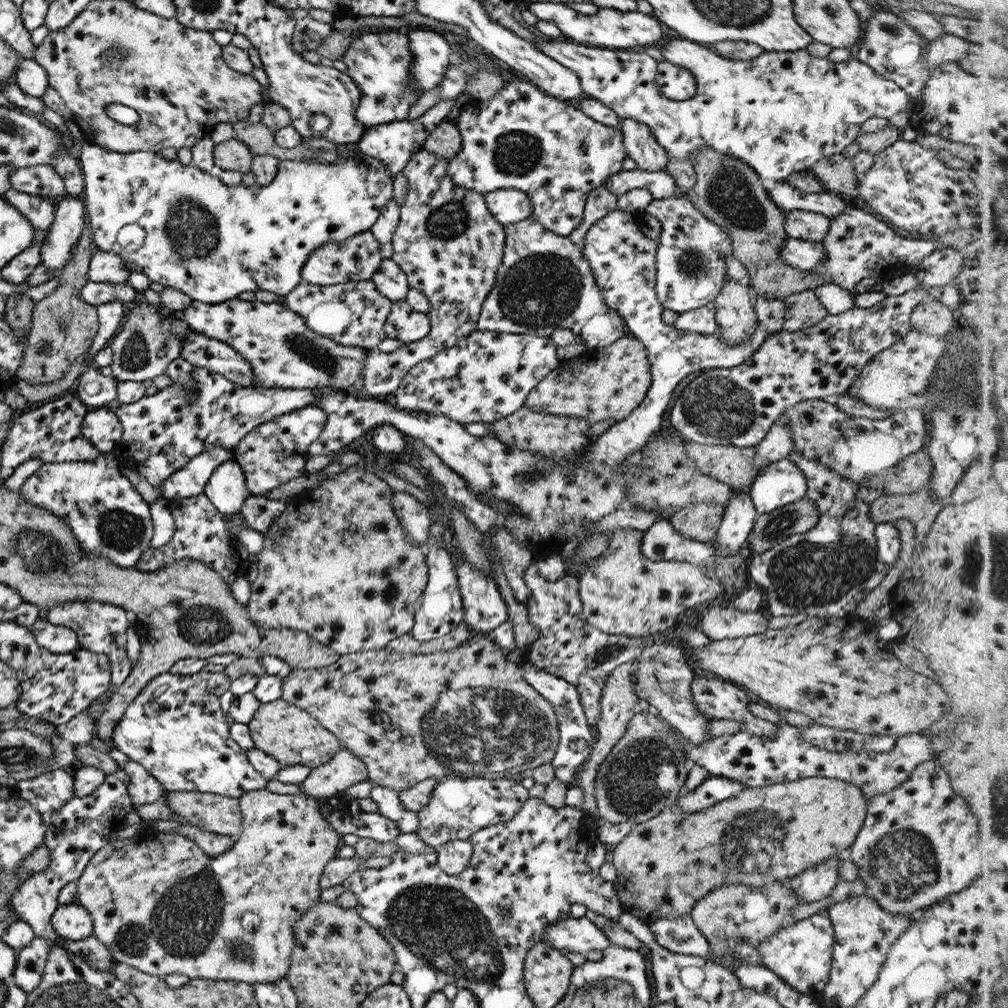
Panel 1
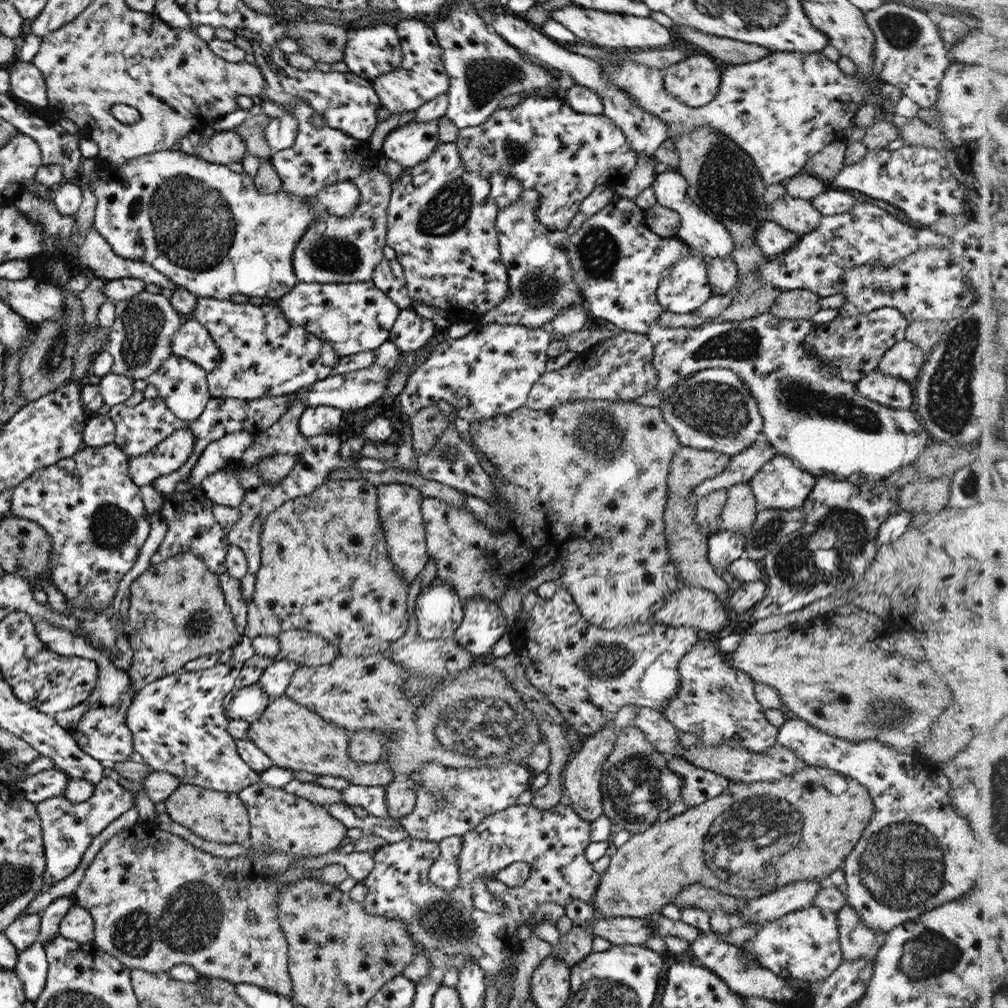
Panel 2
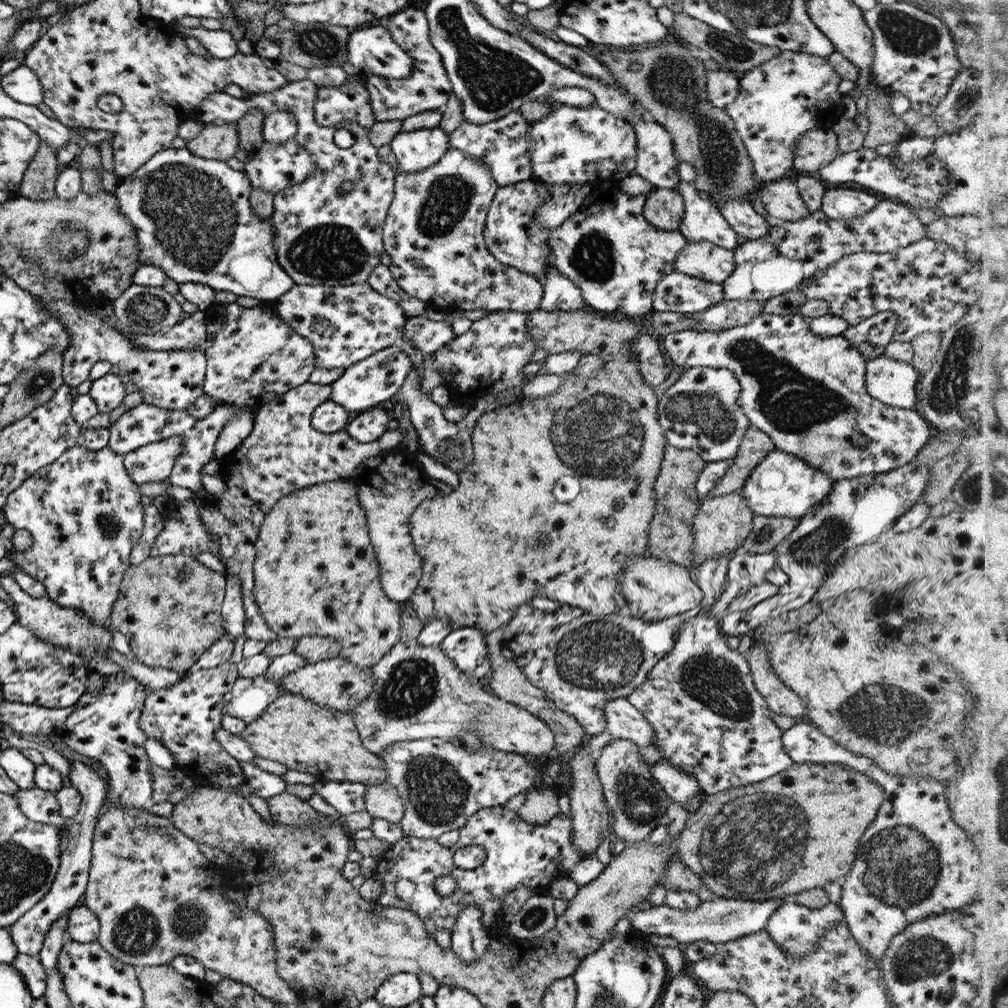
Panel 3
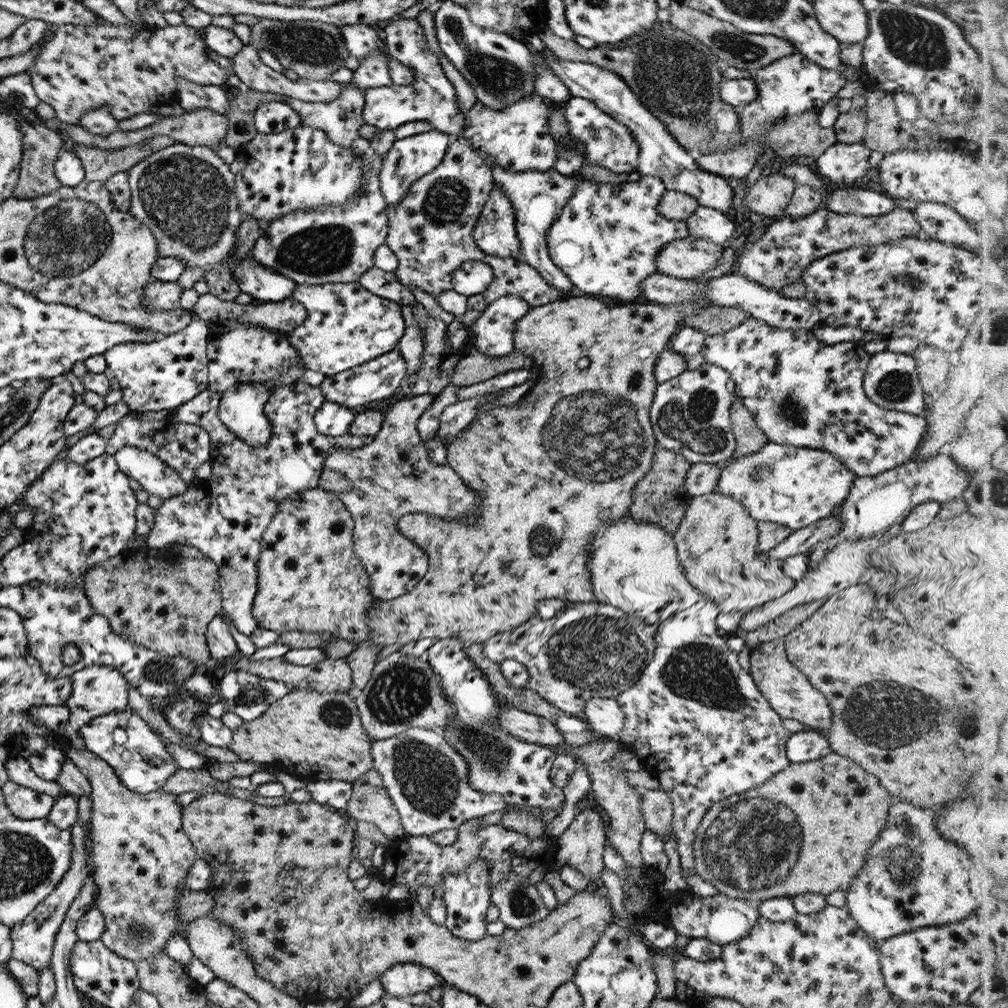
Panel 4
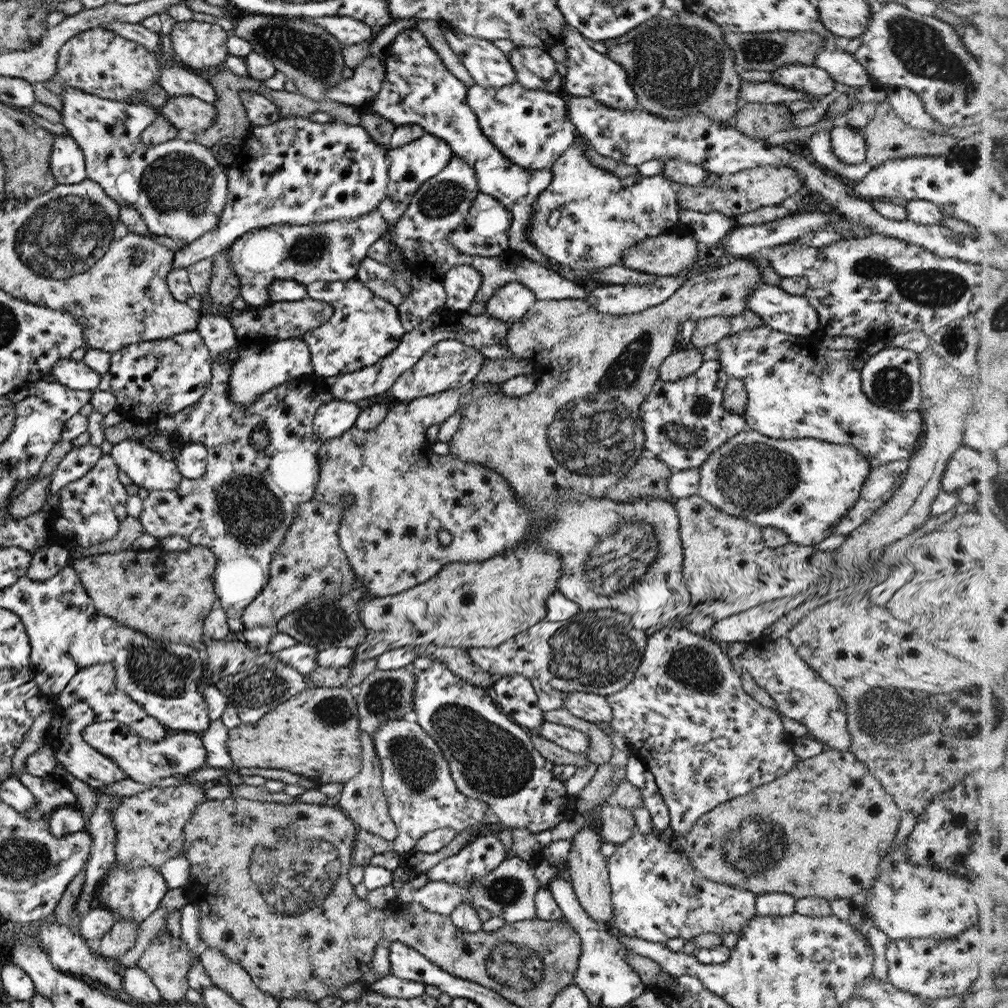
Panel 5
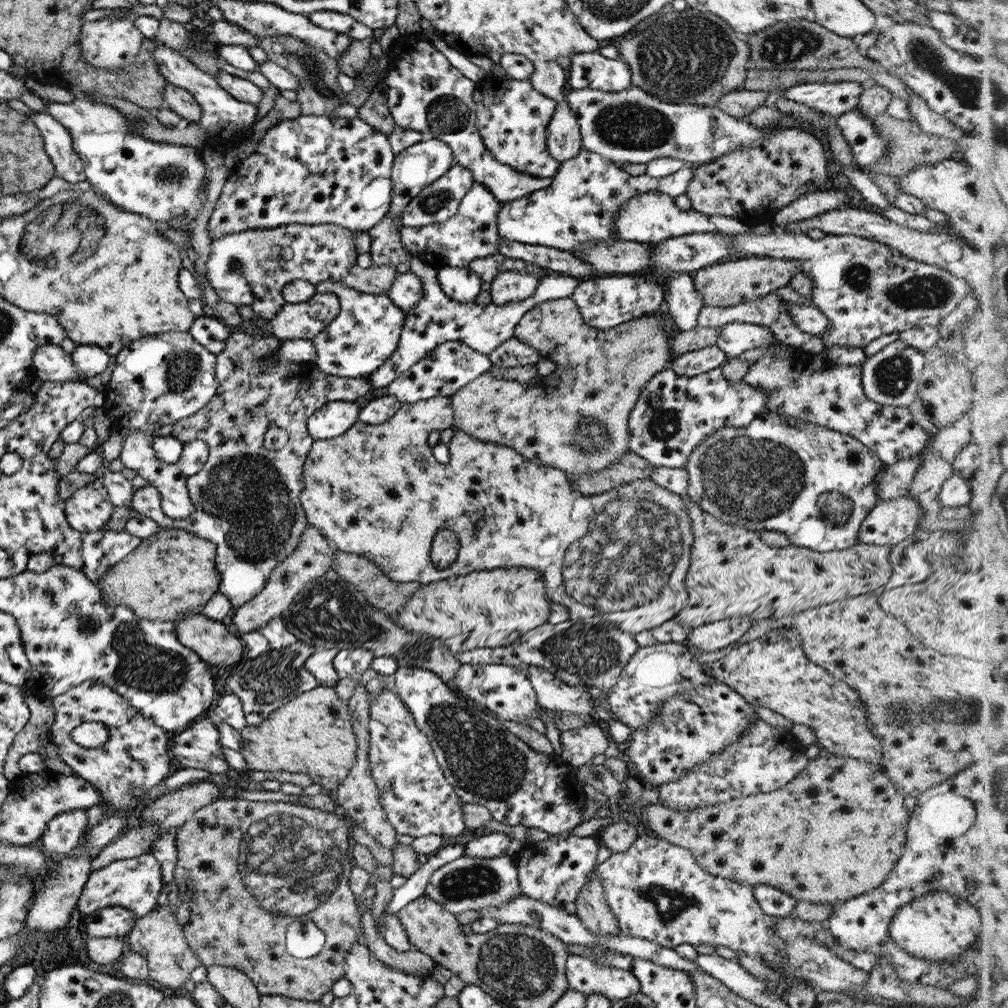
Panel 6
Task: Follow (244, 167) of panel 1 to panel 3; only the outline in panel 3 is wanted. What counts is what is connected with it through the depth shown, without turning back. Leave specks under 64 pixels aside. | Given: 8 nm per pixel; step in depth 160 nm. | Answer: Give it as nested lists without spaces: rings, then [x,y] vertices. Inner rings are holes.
[[[235,122],[205,123],[197,136],[185,140],[184,147],[195,156],[207,160],[225,161],[233,157],[238,146],[238,134]]]

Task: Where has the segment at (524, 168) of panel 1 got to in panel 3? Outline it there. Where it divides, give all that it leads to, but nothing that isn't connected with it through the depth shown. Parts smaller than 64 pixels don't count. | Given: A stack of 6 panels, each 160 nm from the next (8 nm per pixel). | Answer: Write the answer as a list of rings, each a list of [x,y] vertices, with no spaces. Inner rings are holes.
[[[553,104],[546,116],[530,123],[528,139],[531,178],[540,182],[581,184],[617,172],[623,172],[623,176],[636,174],[635,131],[629,123],[595,104],[584,108]]]

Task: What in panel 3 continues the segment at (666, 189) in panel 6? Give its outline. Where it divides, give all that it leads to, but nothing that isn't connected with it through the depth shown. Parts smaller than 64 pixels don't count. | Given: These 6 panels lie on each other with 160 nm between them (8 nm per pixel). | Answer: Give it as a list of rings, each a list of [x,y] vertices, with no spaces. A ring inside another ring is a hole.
[[[618,192],[614,196],[589,196],[571,216],[549,232],[551,264],[561,276],[579,290],[582,302],[605,316],[644,317],[652,311],[653,290],[661,277],[673,271],[673,259],[687,245],[677,230],[665,231],[654,228],[645,221],[642,206],[647,192],[628,196]]]

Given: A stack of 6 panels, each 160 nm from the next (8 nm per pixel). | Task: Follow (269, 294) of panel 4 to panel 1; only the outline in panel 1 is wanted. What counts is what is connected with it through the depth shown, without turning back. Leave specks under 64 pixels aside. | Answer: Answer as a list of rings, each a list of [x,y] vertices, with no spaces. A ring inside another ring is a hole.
[[[85,140],[79,146],[78,164],[83,175],[82,201],[86,219],[91,228],[92,244],[104,252],[113,252],[121,258],[123,266],[133,272],[142,272],[150,282],[156,282],[162,287],[169,287],[179,292],[183,292],[191,301],[203,302],[205,304],[217,304],[223,301],[236,299],[243,292],[256,292],[257,290],[267,291],[279,297],[284,298],[289,292],[293,291],[302,280],[300,278],[301,267],[305,260],[309,257],[309,253],[313,249],[321,247],[327,241],[341,241],[349,239],[349,237],[370,230],[373,223],[379,216],[379,210],[383,208],[390,200],[392,200],[392,175],[389,174],[388,168],[383,161],[356,161],[356,158],[347,157],[344,162],[326,163],[311,160],[284,160],[280,161],[276,168],[276,175],[271,179],[269,184],[259,186],[257,184],[251,187],[244,187],[241,183],[235,187],[227,187],[223,185],[217,176],[209,175],[205,171],[201,171],[189,164],[181,164],[179,160],[174,161],[163,159],[159,153],[149,151],[120,152],[106,151],[104,148],[95,144],[87,143]],[[128,224],[137,224],[143,229],[145,236],[143,242],[133,248],[133,246],[121,246],[117,242],[117,232]]]

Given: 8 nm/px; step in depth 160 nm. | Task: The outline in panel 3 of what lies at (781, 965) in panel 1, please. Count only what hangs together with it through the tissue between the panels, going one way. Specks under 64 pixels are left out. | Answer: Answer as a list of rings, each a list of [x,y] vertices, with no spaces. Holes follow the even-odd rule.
[[[786,899],[771,913],[764,926],[770,939],[786,952],[791,958],[801,958],[804,954],[814,950],[818,943],[818,938],[836,922],[840,922],[843,913],[837,903],[827,903],[818,909],[810,909],[795,903],[791,899]]]

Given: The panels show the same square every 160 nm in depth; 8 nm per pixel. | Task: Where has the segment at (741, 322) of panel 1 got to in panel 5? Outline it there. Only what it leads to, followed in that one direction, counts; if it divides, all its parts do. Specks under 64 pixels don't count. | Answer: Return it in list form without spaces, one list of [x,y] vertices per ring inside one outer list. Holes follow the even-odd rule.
[[[666,233],[637,242],[623,251],[621,266],[656,277],[668,277],[693,266],[699,251],[691,234]]]

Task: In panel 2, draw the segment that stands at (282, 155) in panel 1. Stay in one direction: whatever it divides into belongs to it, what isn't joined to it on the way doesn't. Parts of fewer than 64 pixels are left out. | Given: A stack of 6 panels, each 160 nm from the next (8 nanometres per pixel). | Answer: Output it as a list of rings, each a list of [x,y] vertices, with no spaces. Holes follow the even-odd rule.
[[[262,112],[260,114],[247,115],[245,121],[233,128],[244,142],[247,154],[257,156],[260,160],[269,160],[273,151],[267,146],[264,132],[270,118]]]

